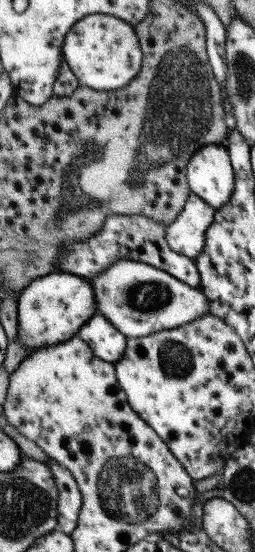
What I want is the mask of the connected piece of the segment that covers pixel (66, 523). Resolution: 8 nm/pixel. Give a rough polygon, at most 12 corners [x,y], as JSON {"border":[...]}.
{"border":[[47,457],[57,488],[56,529],[71,534],[81,496],[68,469]]}

